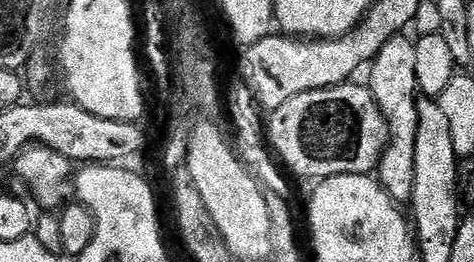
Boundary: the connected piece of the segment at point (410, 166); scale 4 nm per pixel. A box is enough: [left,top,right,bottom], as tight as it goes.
[368,35,418,203]

